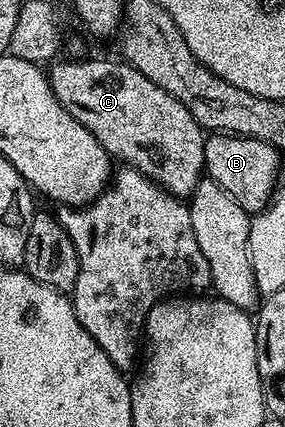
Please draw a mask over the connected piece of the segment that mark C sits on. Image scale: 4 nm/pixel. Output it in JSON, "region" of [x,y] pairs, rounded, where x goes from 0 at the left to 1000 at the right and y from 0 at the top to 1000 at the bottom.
{"region":[[[204,138],[172,155],[168,178],[175,201],[196,222],[196,232],[228,251],[256,274],[368,344],[389,370],[432,368],[439,384],[463,396],[484,396],[519,419],[533,419],[558,438],[582,443],[607,461],[663,466],[688,447],[688,438],[709,426],[723,375],[716,372],[716,344],[726,314],[702,288],[575,204],[547,204],[519,176],[491,176],[477,157],[442,150],[425,138],[404,143],[274,143],[288,138],[246,138],[260,143],[218,143]]]}

